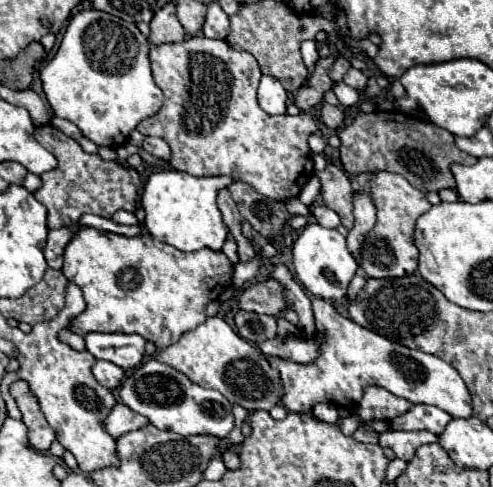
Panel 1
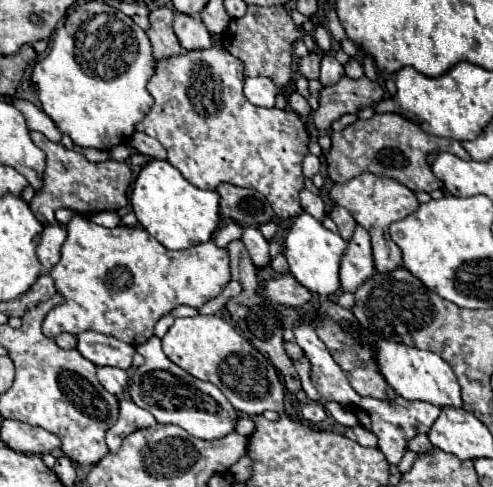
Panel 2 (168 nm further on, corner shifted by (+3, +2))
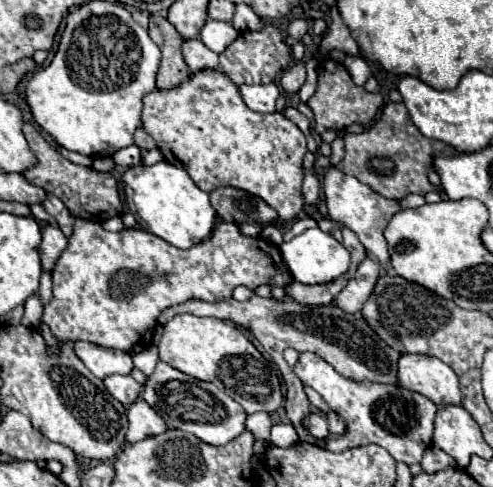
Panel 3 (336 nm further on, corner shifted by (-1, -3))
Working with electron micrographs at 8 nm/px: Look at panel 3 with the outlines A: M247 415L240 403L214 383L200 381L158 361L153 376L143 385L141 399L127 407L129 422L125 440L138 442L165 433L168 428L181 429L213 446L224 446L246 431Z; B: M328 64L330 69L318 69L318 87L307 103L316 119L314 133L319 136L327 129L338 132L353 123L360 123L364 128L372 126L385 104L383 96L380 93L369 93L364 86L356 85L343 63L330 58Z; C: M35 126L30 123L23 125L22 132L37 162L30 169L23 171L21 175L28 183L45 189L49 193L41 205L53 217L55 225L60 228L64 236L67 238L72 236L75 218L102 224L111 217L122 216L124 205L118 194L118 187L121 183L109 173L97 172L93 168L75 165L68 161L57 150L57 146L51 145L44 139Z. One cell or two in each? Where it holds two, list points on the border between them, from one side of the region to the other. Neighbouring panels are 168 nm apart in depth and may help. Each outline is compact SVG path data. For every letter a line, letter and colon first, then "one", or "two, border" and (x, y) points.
A: two, border (141, 399), (155, 412), (169, 427)
B: one
C: two, border (49, 194), (53, 194), (74, 218)

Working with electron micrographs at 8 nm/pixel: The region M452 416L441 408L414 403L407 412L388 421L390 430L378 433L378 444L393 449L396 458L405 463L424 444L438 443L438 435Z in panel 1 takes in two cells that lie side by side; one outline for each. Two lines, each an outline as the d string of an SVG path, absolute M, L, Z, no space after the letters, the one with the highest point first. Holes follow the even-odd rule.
M414 403L407 412L400 414L391 421L388 421L389 428L393 431L418 431L428 430L435 435L449 424L452 416L441 408L436 408L428 404Z
M387 430L378 433L378 444L382 448L393 449L396 458L405 463L413 459L413 455L424 444L438 443L438 435L428 430L393 431Z

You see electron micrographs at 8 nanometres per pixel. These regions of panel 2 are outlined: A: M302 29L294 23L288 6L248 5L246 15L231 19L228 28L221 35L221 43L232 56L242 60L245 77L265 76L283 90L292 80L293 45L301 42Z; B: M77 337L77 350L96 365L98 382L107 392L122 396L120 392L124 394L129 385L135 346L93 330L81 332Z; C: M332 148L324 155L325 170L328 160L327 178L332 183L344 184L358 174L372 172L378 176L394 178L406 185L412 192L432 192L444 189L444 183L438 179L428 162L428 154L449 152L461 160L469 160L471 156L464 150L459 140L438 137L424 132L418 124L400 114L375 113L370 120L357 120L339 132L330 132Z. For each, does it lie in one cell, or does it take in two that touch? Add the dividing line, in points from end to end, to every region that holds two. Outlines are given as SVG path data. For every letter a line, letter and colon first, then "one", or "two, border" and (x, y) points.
A: one
B: two, border (96, 366), (111, 365), (129, 372)
C: one

